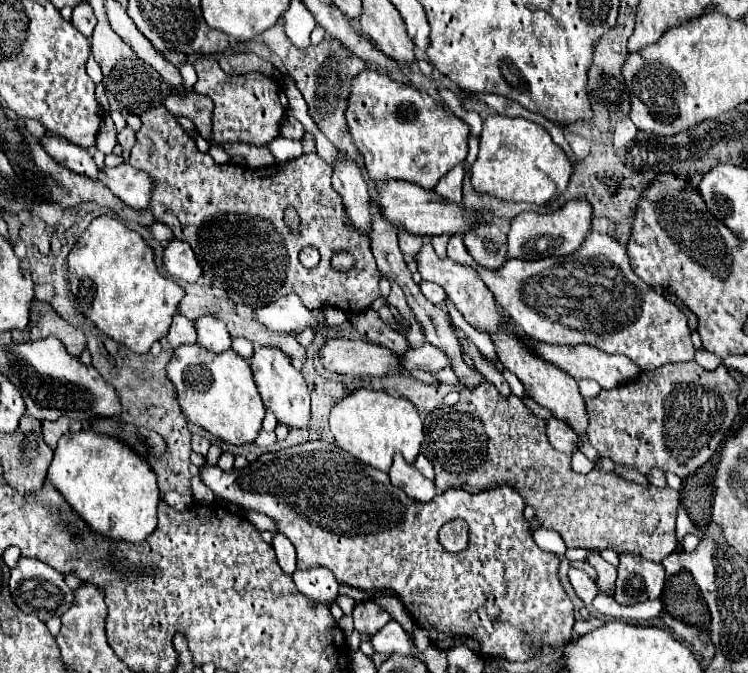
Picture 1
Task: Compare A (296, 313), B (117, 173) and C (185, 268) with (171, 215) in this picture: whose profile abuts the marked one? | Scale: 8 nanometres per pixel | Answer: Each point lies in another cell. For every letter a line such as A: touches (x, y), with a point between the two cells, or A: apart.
A: touches (291, 294)
B: touches (148, 176)
C: touches (193, 252)

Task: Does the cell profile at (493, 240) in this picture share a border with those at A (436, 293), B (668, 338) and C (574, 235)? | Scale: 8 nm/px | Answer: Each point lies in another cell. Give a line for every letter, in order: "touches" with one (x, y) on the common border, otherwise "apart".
A: apart
B: touches (476, 260)
C: touches (506, 246)

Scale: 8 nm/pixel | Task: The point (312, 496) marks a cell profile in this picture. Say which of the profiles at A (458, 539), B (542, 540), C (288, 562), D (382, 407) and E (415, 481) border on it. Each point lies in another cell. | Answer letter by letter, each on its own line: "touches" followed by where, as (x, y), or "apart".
A: touches (468, 535)
B: touches (541, 548)
C: touches (292, 544)
D: touches (359, 459)
E: touches (407, 494)

